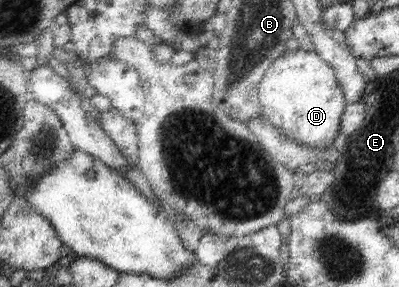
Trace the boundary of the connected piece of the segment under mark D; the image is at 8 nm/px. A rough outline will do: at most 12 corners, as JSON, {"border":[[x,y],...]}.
{"border":[[286,51],[259,85],[261,115],[329,148],[346,108],[332,67]]}

